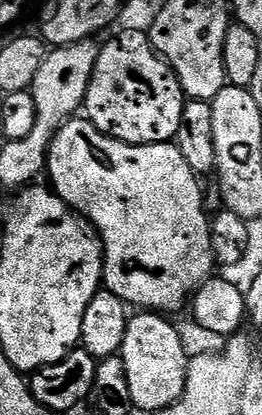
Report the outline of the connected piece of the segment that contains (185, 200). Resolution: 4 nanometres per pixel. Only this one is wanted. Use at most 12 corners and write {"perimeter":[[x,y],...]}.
{"perimeter":[[88,118],[49,147],[104,287],[177,312],[214,275],[202,181],[176,143]]}

